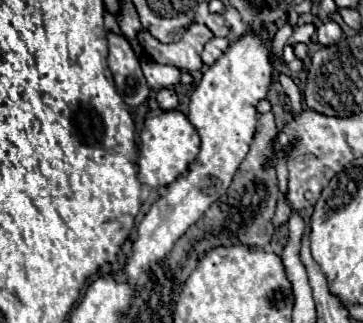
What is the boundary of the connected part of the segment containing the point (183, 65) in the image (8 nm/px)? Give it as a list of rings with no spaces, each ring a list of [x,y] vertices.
[[[192,24],[180,38],[180,42],[162,44],[152,34],[140,32],[140,44],[144,46],[144,52],[158,62],[158,64],[172,64],[180,68],[182,72],[194,72],[202,68],[200,52],[208,40],[212,40],[214,34],[204,24]]]

